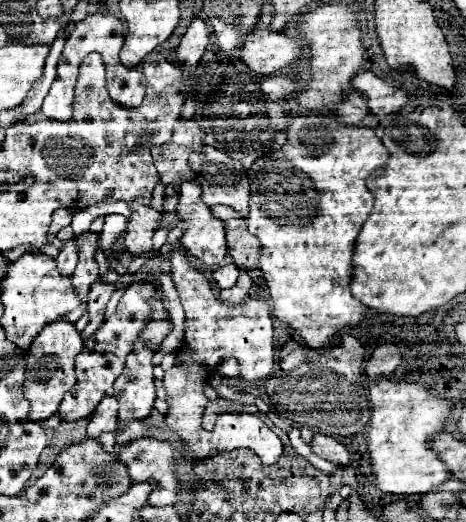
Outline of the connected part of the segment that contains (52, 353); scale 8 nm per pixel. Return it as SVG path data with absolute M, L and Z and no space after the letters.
M68 321L48 323L32 341L30 351L26 355L26 375L24 375L24 397L30 403L28 419L38 423L56 415L64 393L72 389L76 383L74 357L82 351L82 347L84 347L82 335Z

